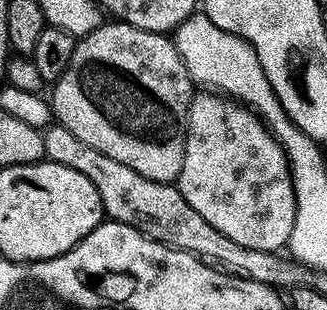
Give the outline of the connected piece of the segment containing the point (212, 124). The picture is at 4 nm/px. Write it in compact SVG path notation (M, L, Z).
M213 89L195 94L186 118L184 165L176 186L184 201L224 237L265 251L281 252L289 244L296 217L289 161L277 137L247 104Z

